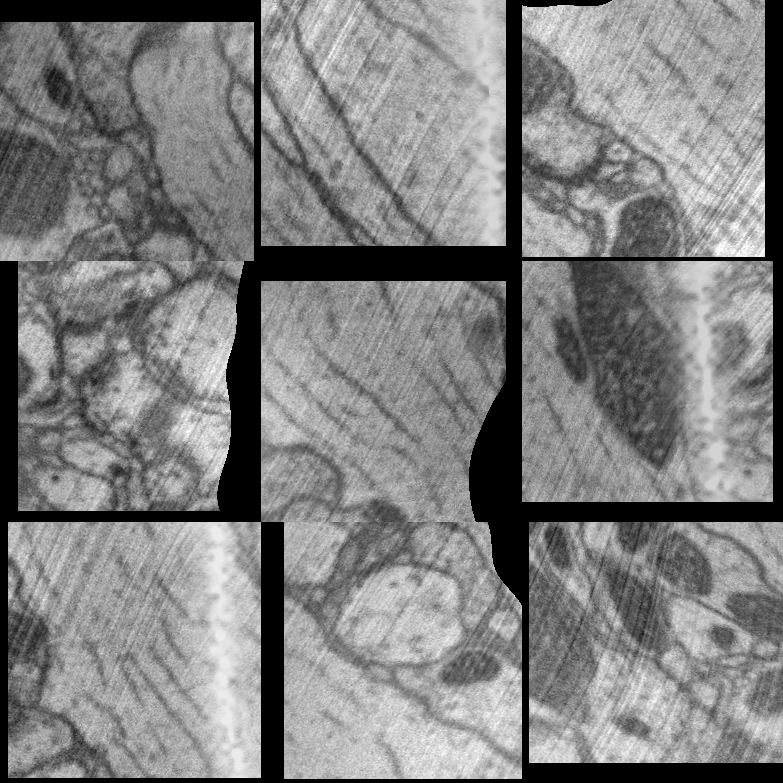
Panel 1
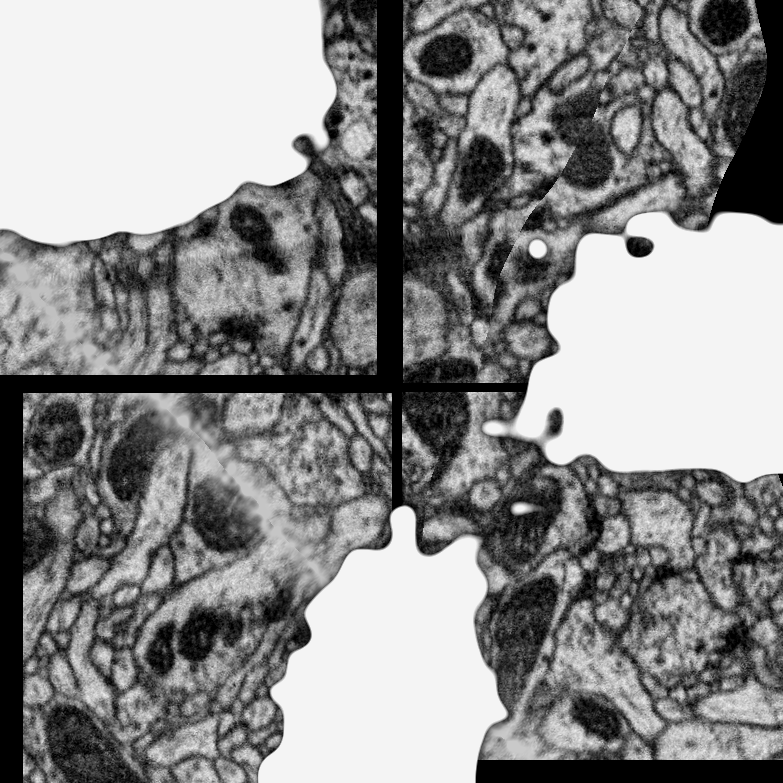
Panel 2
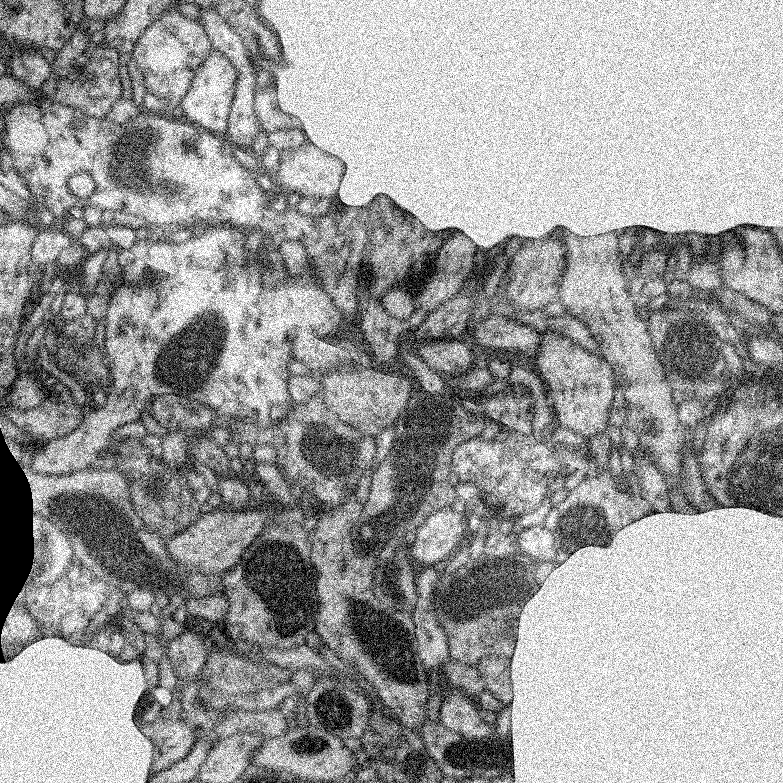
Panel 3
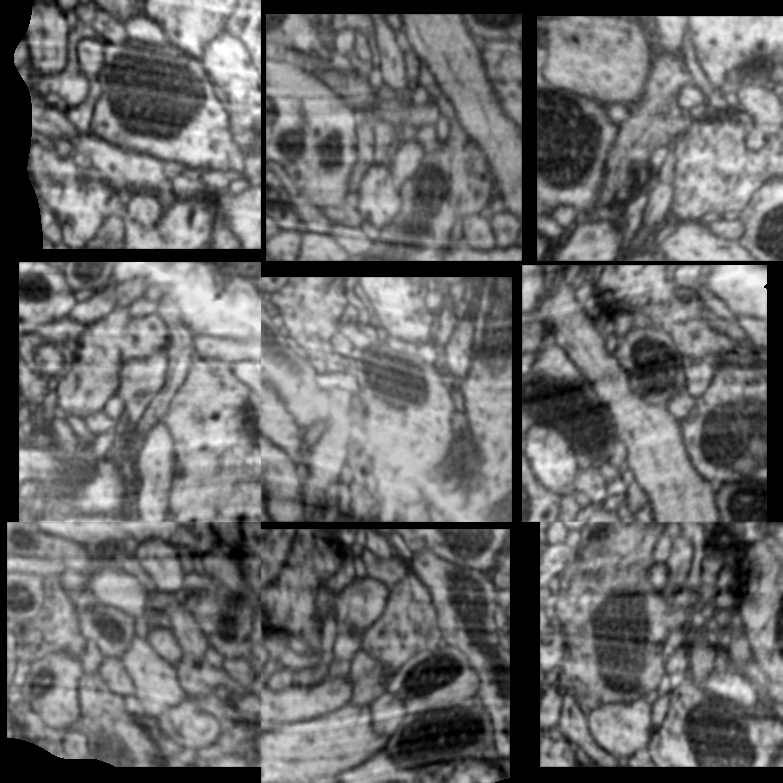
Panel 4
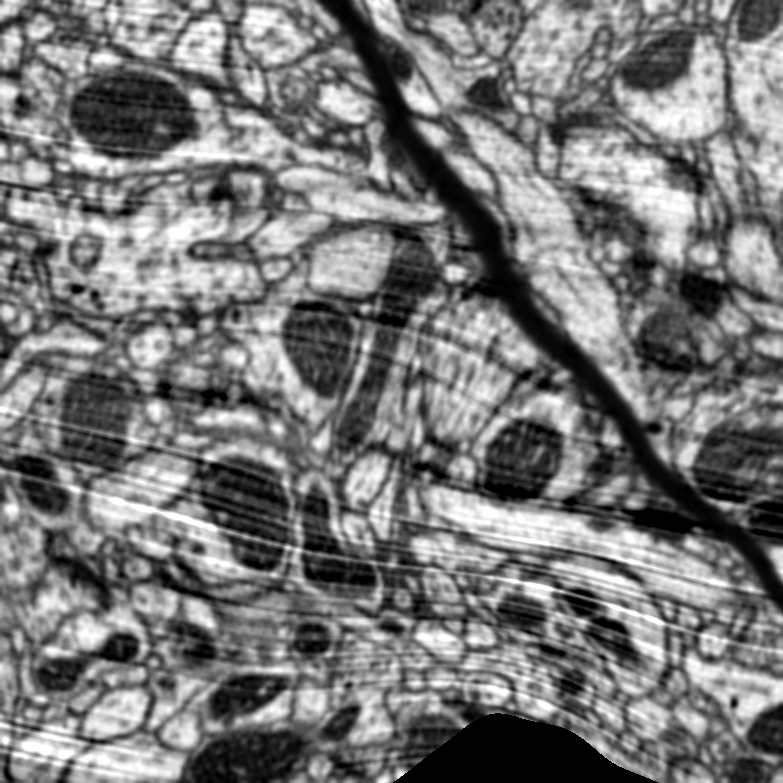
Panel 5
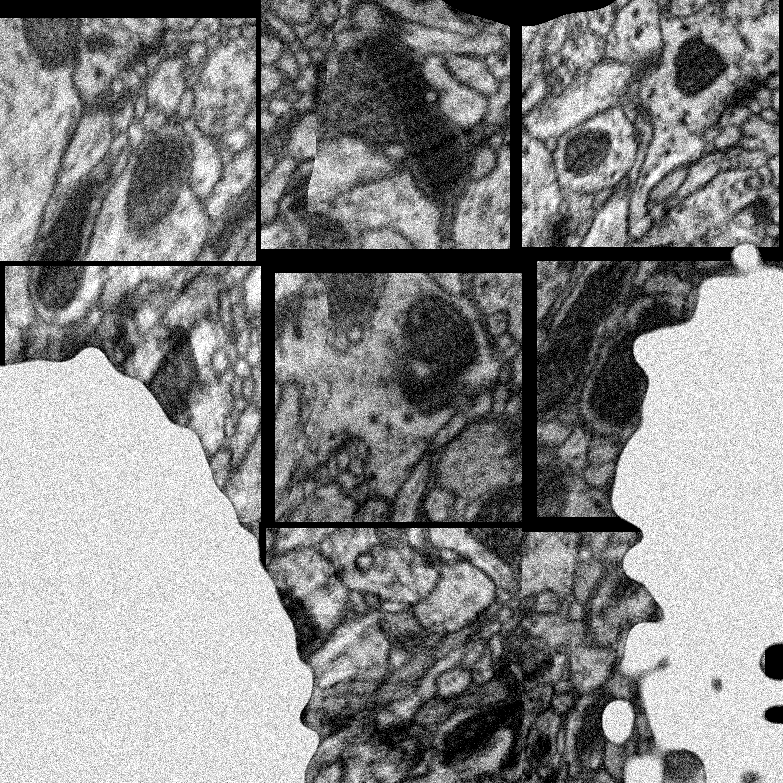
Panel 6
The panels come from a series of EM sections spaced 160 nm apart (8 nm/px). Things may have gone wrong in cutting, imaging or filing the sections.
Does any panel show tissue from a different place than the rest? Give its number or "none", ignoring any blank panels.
1

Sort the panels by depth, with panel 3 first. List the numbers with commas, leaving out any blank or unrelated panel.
3, 5, 4, 2, 6

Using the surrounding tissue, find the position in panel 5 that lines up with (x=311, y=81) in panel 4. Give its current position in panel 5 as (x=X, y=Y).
(x=592, y=545)

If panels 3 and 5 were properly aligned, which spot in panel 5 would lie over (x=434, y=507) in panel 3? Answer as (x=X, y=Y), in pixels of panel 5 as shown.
(x=389, y=420)

